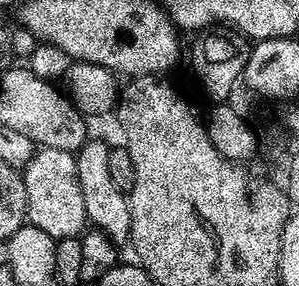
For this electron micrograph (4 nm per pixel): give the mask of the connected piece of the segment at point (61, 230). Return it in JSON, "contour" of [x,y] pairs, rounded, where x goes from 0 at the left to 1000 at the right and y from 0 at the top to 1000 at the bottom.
{"contour":[[[134,514],[100,566],[70,591],[84,636],[90,780],[151,804],[164,832],[214,839],[264,825],[294,794],[284,692],[271,692],[271,636],[258,615],[254,535]]]}

